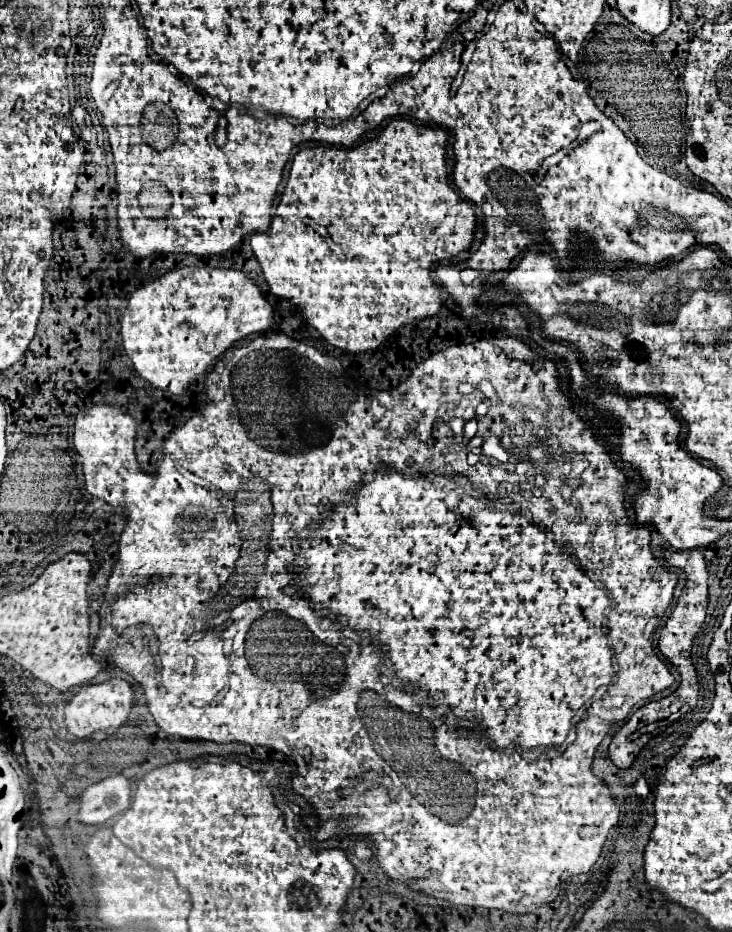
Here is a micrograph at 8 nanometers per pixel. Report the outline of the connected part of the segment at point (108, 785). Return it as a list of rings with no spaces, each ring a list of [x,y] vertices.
[[[120,774],[88,786],[78,800],[78,822],[102,824],[116,818],[130,806],[130,794],[130,780]]]

